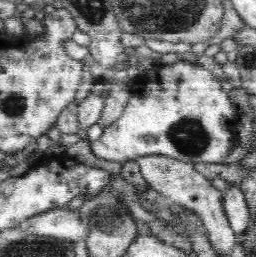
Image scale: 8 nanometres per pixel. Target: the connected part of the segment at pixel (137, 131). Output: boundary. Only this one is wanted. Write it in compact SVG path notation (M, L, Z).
M191 63L189 78L179 78L179 76L181 74L177 74L171 82L165 82L165 84L155 82L158 79L155 68L148 69L143 75L137 76L132 98L121 117L102 128L103 134L95 142L90 143L91 152L95 158L105 160L105 162L123 164L143 156L162 155L193 165L199 162L221 163L224 157L231 152L231 142L235 138L231 134L229 124L221 122L223 120L221 112L233 110L229 96L222 89L220 80L208 70L203 70L203 67L197 63Z

